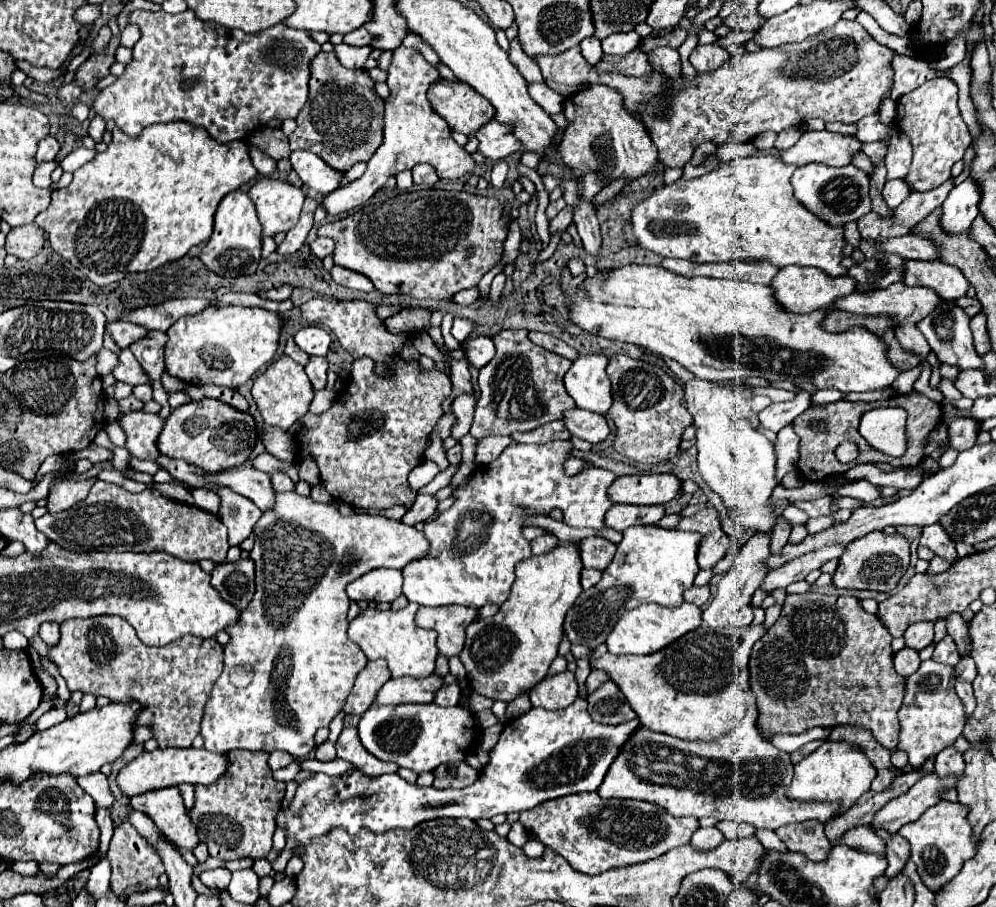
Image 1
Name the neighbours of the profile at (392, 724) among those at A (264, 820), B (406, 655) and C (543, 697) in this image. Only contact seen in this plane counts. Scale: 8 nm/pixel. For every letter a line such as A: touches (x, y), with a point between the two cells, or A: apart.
A: apart
B: apart
C: apart

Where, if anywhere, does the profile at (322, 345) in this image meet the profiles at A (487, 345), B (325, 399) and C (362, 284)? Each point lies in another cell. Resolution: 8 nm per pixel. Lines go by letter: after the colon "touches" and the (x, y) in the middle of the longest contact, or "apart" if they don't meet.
A: apart
B: apart
C: apart

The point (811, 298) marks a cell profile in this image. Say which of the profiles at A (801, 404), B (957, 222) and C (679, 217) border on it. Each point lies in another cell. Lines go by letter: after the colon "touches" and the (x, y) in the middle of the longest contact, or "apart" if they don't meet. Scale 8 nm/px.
A: apart
B: apart
C: touches (814, 267)

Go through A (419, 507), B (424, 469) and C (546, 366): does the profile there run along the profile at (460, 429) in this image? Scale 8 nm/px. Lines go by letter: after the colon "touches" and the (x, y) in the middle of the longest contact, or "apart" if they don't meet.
A: apart
B: apart
C: touches (472, 417)

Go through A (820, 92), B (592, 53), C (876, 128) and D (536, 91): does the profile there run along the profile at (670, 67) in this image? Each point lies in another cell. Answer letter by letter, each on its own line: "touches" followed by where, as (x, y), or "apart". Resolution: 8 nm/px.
A: touches (665, 76)
B: apart
C: apart
D: apart

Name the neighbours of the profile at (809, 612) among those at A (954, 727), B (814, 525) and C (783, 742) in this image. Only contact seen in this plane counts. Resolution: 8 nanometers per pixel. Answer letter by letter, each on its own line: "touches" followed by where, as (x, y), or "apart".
A: touches (897, 712)
B: apart
C: touches (800, 733)

